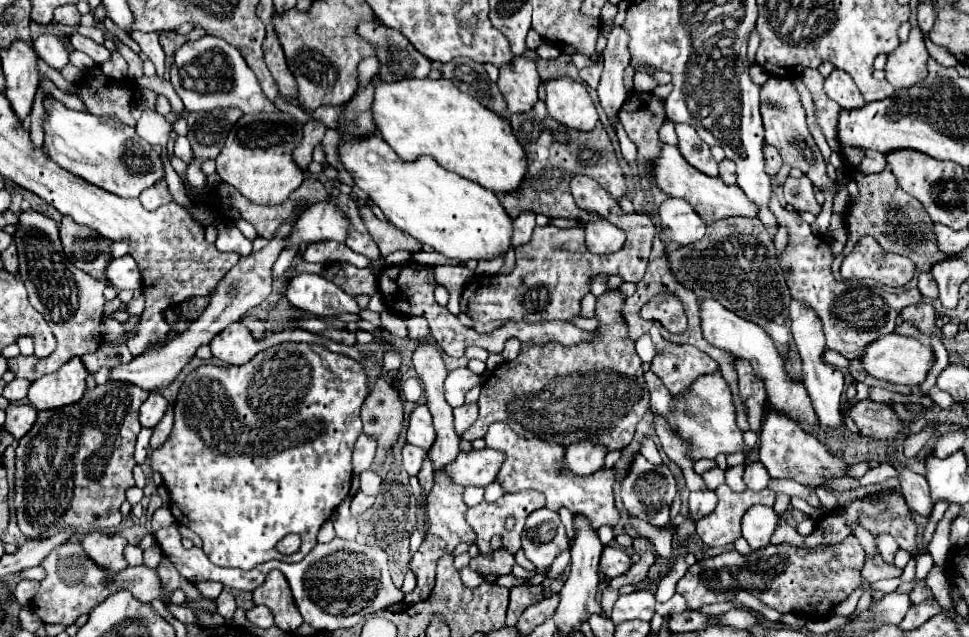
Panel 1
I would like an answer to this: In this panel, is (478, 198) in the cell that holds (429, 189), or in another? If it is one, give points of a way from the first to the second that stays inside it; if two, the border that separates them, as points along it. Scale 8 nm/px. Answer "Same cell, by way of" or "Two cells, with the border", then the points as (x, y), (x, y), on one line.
Same cell, by way of (451, 202)

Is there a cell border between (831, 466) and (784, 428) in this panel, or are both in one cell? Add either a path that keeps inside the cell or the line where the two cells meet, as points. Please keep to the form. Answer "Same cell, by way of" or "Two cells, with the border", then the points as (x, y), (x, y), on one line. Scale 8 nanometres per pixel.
Same cell, by way of (824, 459), (804, 446)

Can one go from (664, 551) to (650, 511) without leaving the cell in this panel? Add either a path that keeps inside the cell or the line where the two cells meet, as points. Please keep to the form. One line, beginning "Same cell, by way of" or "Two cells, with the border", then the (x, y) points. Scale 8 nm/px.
Two cells, with the border (630, 515), (634, 515), (636, 518), (639, 519), (644, 519), (644, 522), (652, 523), (652, 526), (668, 526), (670, 522)

